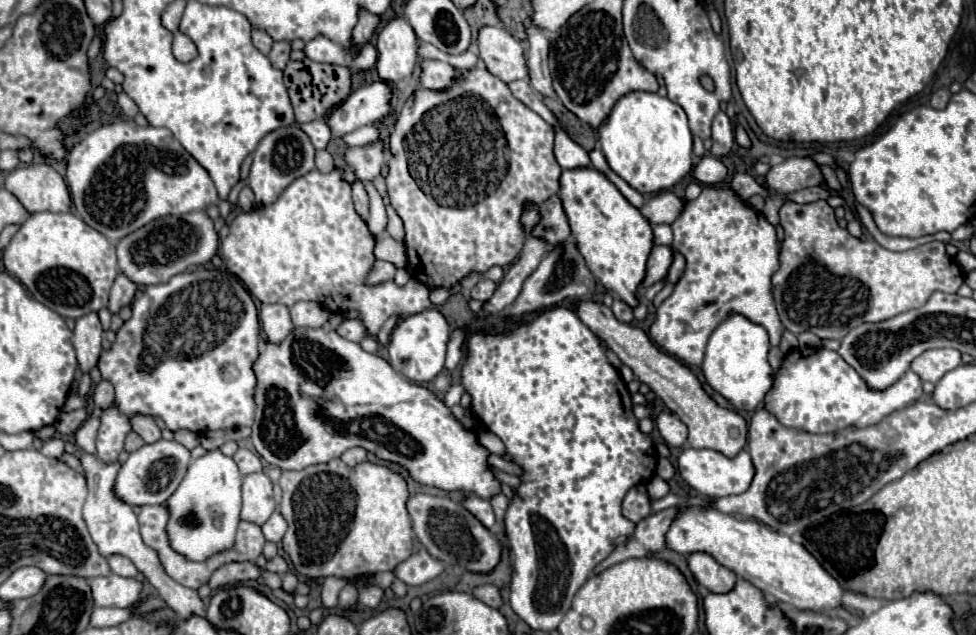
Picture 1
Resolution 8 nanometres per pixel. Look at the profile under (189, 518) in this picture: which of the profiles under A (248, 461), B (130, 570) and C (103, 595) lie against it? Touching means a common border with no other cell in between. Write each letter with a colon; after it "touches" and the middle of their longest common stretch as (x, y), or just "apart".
A: touches (237, 466)
B: apart
C: apart

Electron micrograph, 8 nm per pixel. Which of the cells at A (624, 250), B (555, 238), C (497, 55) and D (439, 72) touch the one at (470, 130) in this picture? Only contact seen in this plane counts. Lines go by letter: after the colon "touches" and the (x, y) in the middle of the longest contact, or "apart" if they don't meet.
A: touches (558, 181)
B: touches (548, 198)
C: touches (496, 76)
D: touches (440, 89)

